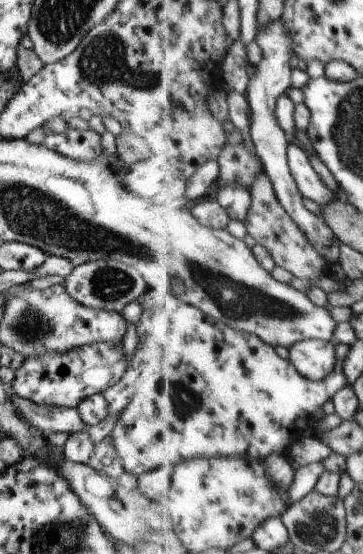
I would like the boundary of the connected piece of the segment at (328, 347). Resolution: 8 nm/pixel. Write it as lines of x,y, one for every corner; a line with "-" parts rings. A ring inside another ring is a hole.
309,339
297,343
289,352
300,373
314,381
322,381
336,371
338,365
336,347
338,347
336,341

